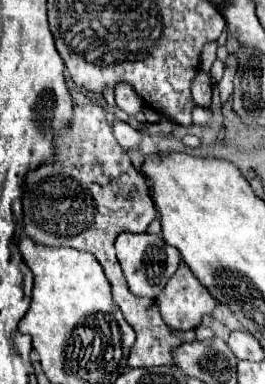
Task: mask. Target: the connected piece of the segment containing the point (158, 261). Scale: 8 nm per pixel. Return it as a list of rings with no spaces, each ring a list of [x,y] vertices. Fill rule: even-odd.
[[[123,232],[121,236],[117,236],[115,250],[117,250],[117,258],[123,266],[129,290],[137,296],[157,298],[157,294],[165,288],[165,282],[169,282],[169,278],[175,274],[177,266],[181,264],[181,254],[177,254],[177,250],[173,250],[173,246],[169,246],[161,238],[161,234]]]

